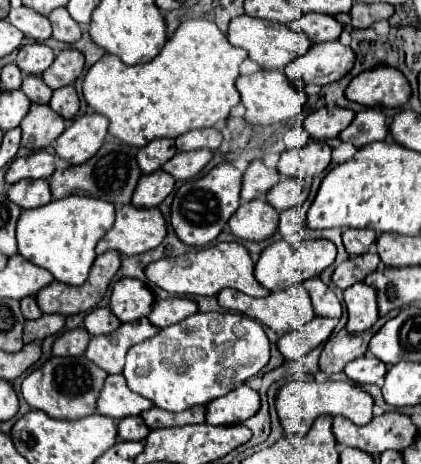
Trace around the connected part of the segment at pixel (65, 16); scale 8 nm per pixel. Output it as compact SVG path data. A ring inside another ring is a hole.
M64 7L54 9L54 11L50 13L48 19L50 19L50 23L52 23L52 29L54 29L52 37L54 37L56 41L74 43L74 41L80 39L80 35L82 35L82 27L70 17L70 13L68 13Z

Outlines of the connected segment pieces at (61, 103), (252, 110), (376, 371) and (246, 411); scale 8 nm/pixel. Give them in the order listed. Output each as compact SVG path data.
M72 85L56 89L54 95L52 95L52 99L50 99L50 107L52 107L58 115L62 115L64 119L74 119L74 115L78 113L78 107L80 107L76 89L74 89Z
M260 69L260 71L250 73L250 75L240 75L236 79L236 89L240 91L242 103L246 107L244 119L250 123L258 123L258 125L286 121L286 119L294 117L304 103L304 95L296 89L296 85L292 85L292 81L288 81L288 77L284 77L282 71Z
M364 355L356 361L350 361L344 367L344 373L348 375L348 379L356 381L358 385L378 383L386 373L386 365L380 359L374 359L372 355Z
M246 383L232 389L228 395L218 397L206 405L206 423L210 425L232 425L244 423L260 409L260 397Z

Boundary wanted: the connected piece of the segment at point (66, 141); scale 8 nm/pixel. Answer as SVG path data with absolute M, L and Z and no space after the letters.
M82 115L74 119L66 131L56 139L56 155L72 165L88 161L104 143L108 133L108 119L104 115Z

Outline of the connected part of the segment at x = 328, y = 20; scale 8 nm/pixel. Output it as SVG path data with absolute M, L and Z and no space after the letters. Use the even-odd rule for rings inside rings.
M302 13L290 27L298 33L304 33L312 43L326 43L336 41L342 33L342 25L332 15L320 13Z

